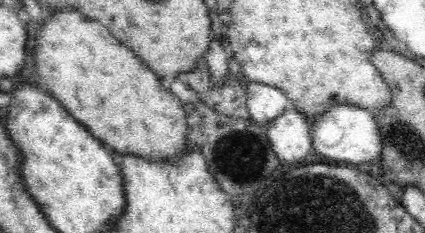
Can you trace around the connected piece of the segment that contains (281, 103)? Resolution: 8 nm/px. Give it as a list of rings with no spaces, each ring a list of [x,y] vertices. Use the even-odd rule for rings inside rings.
[[[252,82],[246,86],[246,106],[249,118],[266,126],[289,104],[282,90],[263,82]]]

